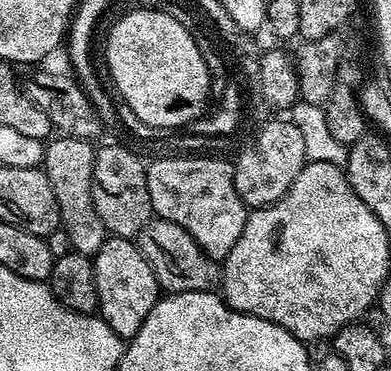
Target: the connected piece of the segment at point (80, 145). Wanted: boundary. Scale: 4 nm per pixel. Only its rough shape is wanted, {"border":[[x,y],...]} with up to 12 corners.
{"border":[[59,135],[42,163],[72,250],[89,258],[109,236],[93,199],[90,141]]}

